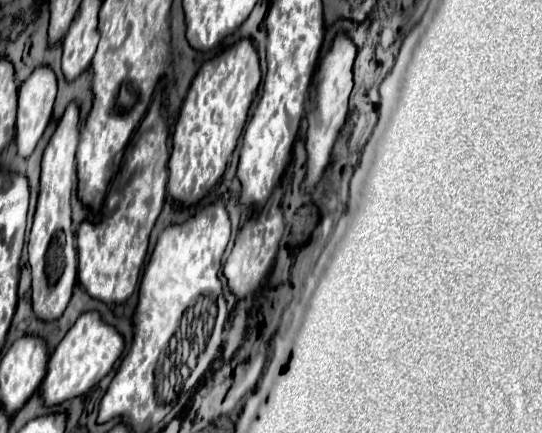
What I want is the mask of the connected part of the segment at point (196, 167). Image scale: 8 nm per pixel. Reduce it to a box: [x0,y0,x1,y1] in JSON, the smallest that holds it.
[168,39,260,207]

